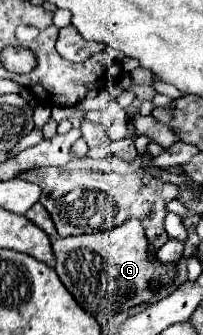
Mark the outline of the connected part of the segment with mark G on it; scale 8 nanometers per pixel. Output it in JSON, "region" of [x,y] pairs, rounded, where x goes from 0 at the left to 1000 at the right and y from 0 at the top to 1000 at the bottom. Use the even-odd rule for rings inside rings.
{"region":[[[631,654],[611,672],[502,696],[276,707],[256,725],[296,839],[365,881],[384,910],[463,946],[502,934],[601,934],[690,904],[739,904],[798,863],[857,845],[877,791],[739,773],[729,737],[709,678],[670,654]],[[749,839],[778,839],[788,857],[749,863]]]}

